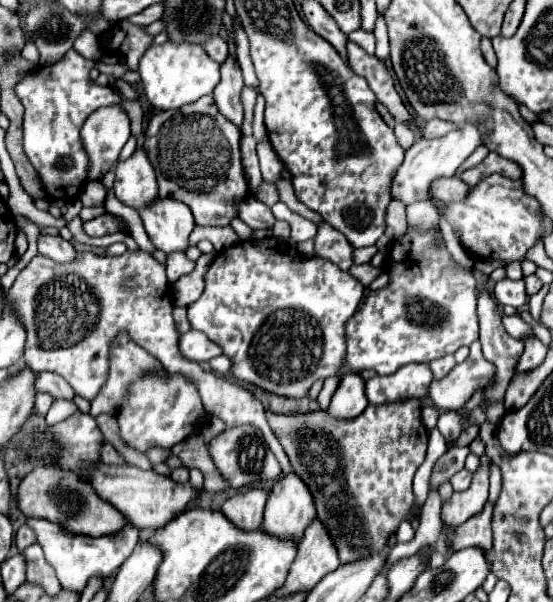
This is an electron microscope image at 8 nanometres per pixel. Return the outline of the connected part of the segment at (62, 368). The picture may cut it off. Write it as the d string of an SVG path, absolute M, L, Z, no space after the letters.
M126 250L120 256L96 256L96 254L84 252L84 254L78 254L78 258L72 264L56 264L54 260L48 260L38 254L22 270L22 296L24 296L24 300L32 300L30 306L38 304L38 310L16 312L16 316L22 320L22 326L26 328L26 348L24 348L22 358L24 358L26 366L30 366L36 374L38 372L54 372L54 374L62 376L74 388L74 392L78 396L82 396L86 400L94 400L96 392L104 386L104 380L108 376L110 342L118 332L128 332L132 336L132 340L136 340L138 346L142 346L152 356L156 356L164 364L164 368L168 368L168 372L186 374L188 378L192 378L198 384L204 408L210 416L224 420L224 424L228 428L242 426L242 424L254 424L256 428L260 428L264 434L264 440L270 444L270 450L278 458L282 472L288 473L292 470L288 456L282 452L280 442L276 440L274 432L268 428L262 402L242 384L234 384L234 382L228 382L228 380L216 376L214 372L206 372L200 364L186 360L182 356L182 352L178 348L180 332L176 330L176 324L172 318L174 304L172 304L170 286L168 286L166 274L164 274L164 264L160 264L152 254L148 254L144 250L136 250L136 252Z

